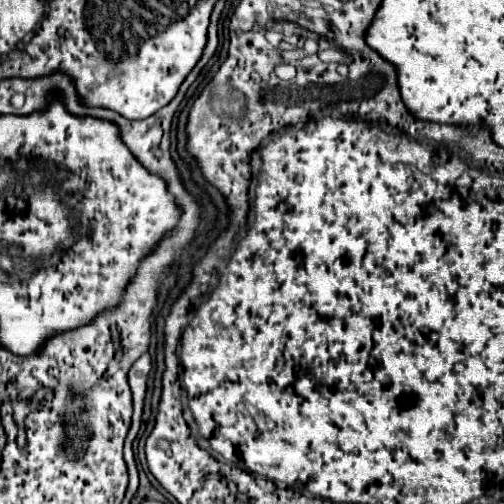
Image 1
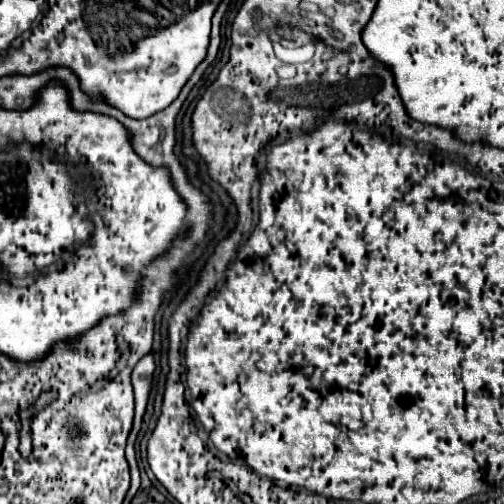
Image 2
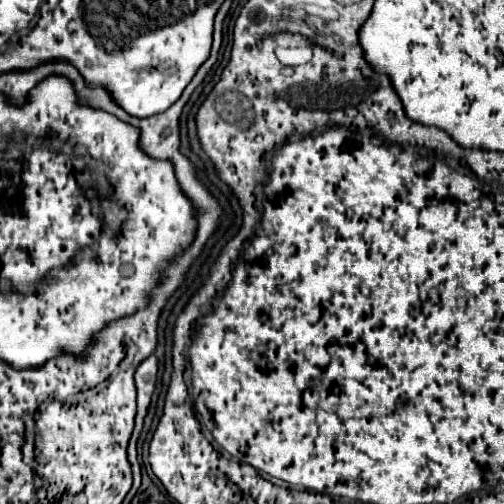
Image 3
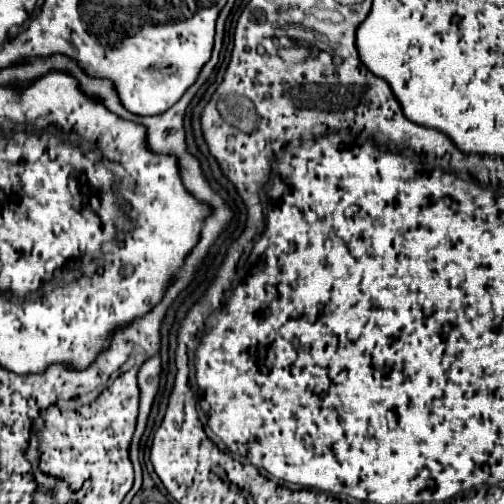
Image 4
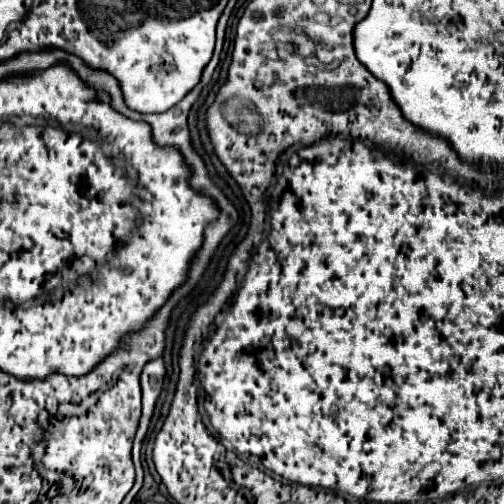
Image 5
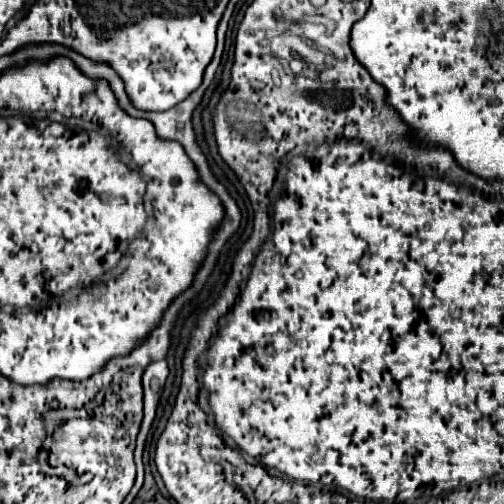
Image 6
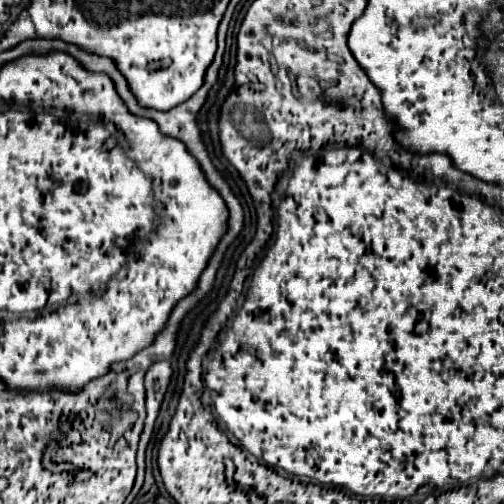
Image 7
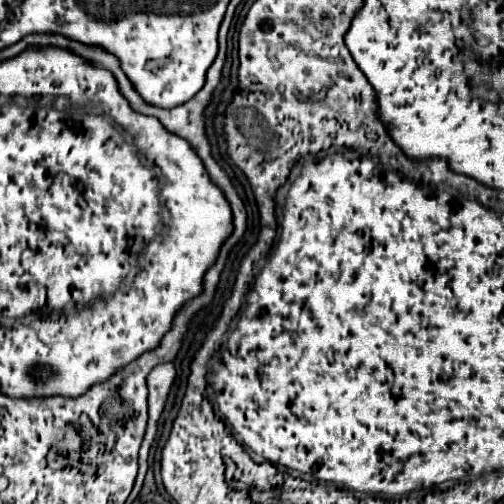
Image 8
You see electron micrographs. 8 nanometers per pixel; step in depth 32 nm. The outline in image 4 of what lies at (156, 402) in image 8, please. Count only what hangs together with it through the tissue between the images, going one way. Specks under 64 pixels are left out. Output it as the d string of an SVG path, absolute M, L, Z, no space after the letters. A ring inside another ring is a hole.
M154 356L152 360L144 362L144 368L140 368L140 376L138 376L138 384L140 384L140 416L138 416L138 424L136 424L136 432L132 438L132 448L130 448L130 460L136 468L136 482L134 484L142 484L142 472L140 470L140 460L138 460L138 450L140 450L140 438L146 430L146 422L154 404L154 398L158 394L160 388L160 374L162 374L162 362L160 356Z

